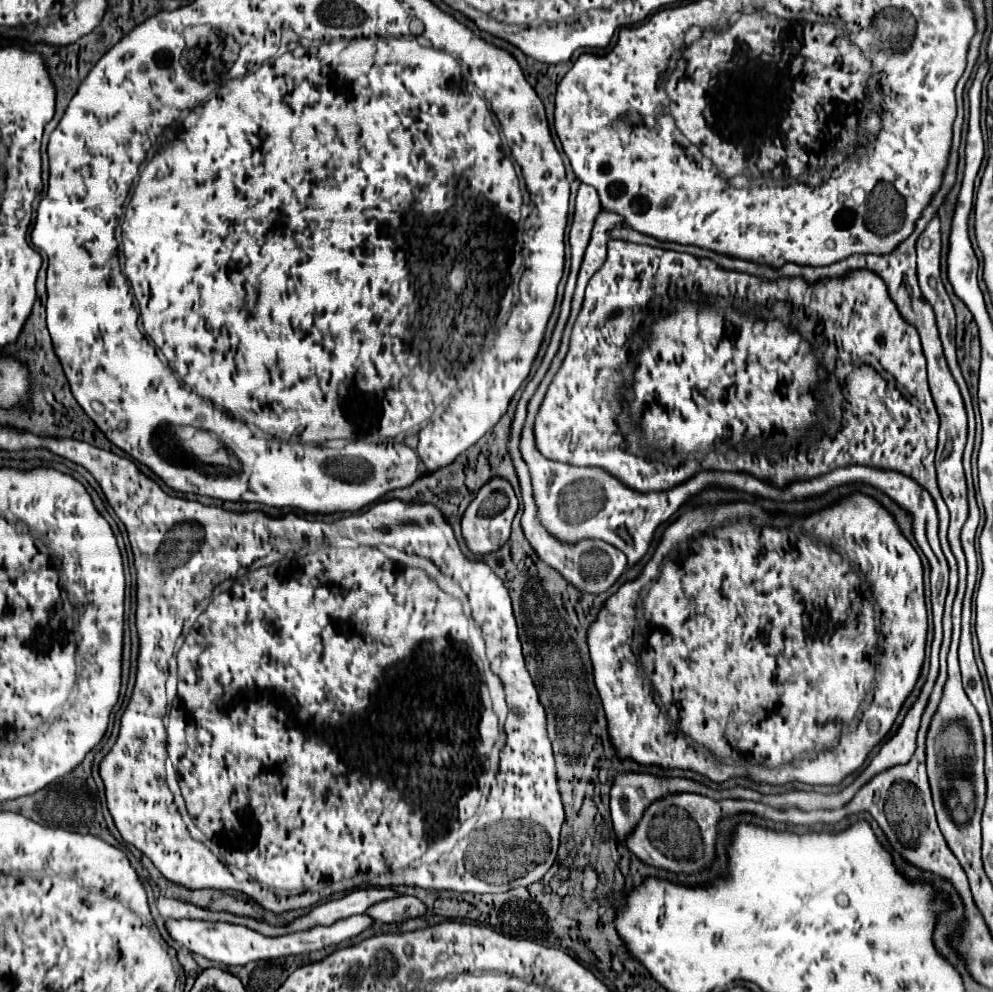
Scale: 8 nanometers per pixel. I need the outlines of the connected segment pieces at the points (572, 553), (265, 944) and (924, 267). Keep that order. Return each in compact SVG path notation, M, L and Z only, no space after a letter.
M521 520L521 528L523 528L523 534L525 534L527 542L531 544L531 548L537 550L535 552L537 558L541 562L545 562L547 566L551 566L571 586L575 586L577 590L581 590L585 594L599 596L599 594L607 592L627 568L627 558L623 556L623 552L609 543L583 540L583 542L577 542L575 546L567 546L567 544L561 544L559 540L555 540L553 536L549 536L545 530L541 530L537 520Z
M361 914L361 916L349 916L345 920L337 920L331 926L317 926L317 928L309 928L305 932L293 932L293 934L271 938L271 936L263 936L251 928L243 928L243 926L227 924L227 922L165 920L165 928L177 944L181 944L183 948L187 948L193 954L205 956L207 960L227 964L227 966L235 966L235 964L243 966L243 964L255 962L255 960L269 960L269 958L279 958L279 956L289 956L289 954L303 954L303 952L321 950L325 946L339 944L347 938L357 936L359 932L369 928L371 924L373 924L373 920L369 920L369 916L365 916L365 914Z
M935 216L917 240L917 276L925 300L933 306L935 316L955 316L951 300L941 284L939 270L941 256L941 234L939 234L939 216Z

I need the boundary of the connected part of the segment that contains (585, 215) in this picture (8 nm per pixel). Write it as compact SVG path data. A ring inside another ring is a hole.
M581 184L577 198L575 198L575 214L573 214L573 224L569 232L569 242L571 242L571 266L581 266L583 252L589 244L591 228L595 224L595 216L601 210L597 190L593 186Z

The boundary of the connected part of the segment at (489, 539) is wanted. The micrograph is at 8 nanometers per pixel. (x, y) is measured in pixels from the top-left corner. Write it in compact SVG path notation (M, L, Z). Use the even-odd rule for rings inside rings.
M497 478L485 484L461 518L461 532L467 548L477 556L485 556L499 550L511 534L511 522L517 514L517 506L519 506L519 500L513 494L513 488L509 486L509 482Z

